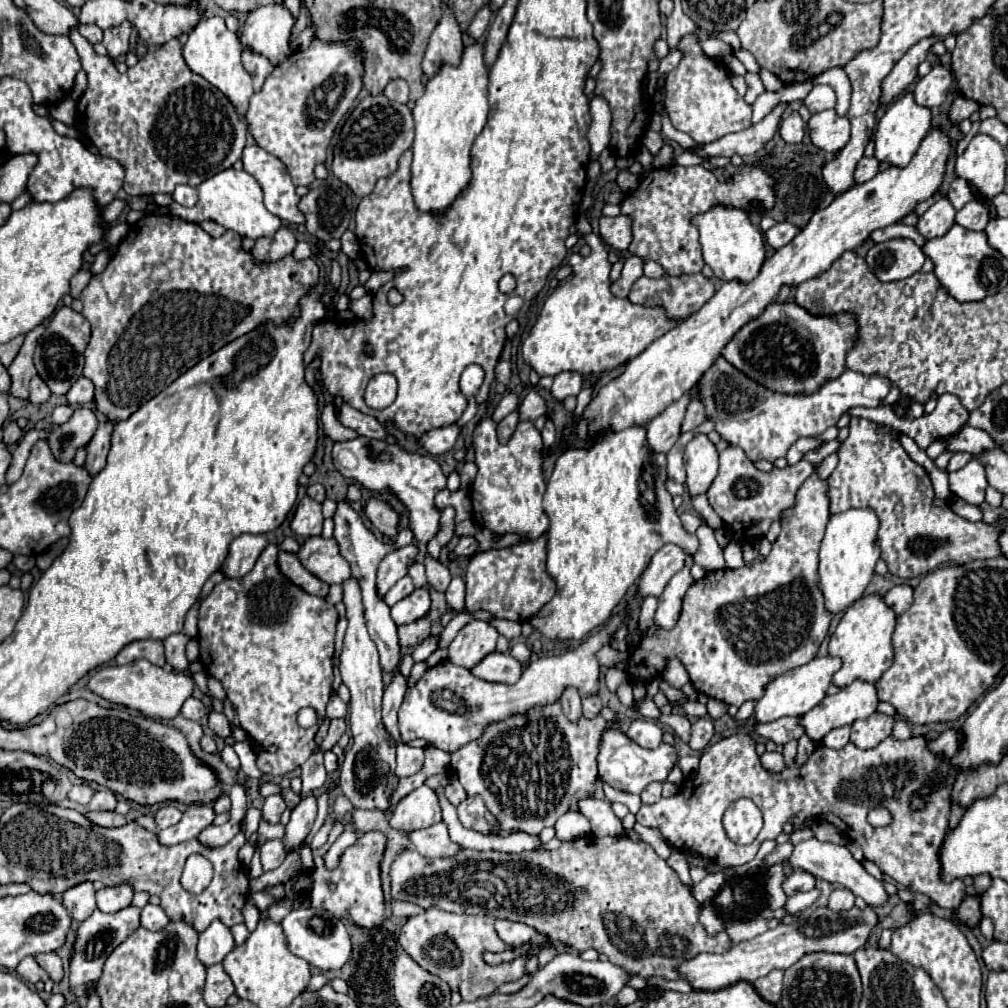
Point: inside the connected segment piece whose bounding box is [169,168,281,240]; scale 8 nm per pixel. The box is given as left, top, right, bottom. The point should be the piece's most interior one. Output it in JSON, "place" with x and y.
{"place":[232,198]}

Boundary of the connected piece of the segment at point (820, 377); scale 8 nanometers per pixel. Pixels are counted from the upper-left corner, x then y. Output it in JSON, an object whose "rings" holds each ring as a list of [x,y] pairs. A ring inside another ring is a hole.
{"rings":[[[797,302],[785,304],[769,304],[765,312],[745,324],[735,338],[723,348],[723,358],[729,360],[739,372],[745,372],[757,384],[765,384],[765,388],[773,388],[773,392],[817,392],[825,380],[833,380],[833,376],[841,376],[845,372],[845,356],[849,348],[857,342],[857,318],[851,312],[837,312],[833,316],[813,316],[805,312]]]}

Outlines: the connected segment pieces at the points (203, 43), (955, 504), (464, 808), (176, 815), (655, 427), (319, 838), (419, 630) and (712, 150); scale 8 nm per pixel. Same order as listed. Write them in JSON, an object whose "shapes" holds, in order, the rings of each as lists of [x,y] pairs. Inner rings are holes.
{"shapes":[[[[221,16],[203,18],[197,24],[197,28],[189,32],[189,38],[183,46],[183,58],[187,66],[195,74],[201,74],[205,80],[209,80],[215,88],[219,88],[235,104],[239,116],[245,116],[249,98],[253,96],[253,78],[249,76],[249,72],[245,72],[241,64],[241,52],[243,52],[243,46],[241,46],[239,34],[227,30],[225,20]]],[[[961,498],[951,500],[951,508],[953,508],[959,516],[963,516],[963,518],[967,518],[967,520],[971,520],[971,522],[979,522],[979,520],[983,520],[983,512],[981,512],[981,508],[975,506],[975,504],[965,504],[965,500],[961,500]]],[[[467,796],[457,806],[457,814],[459,814],[461,824],[469,830],[477,830],[485,836],[489,836],[497,830],[497,820],[493,820],[493,814],[485,808],[481,796]]],[[[165,804],[155,812],[155,822],[159,828],[169,828],[169,826],[177,824],[179,820],[181,820],[181,810],[171,804]]],[[[699,386],[691,388],[647,424],[647,440],[655,452],[669,452],[671,446],[677,442],[681,434],[681,420],[685,418],[685,408],[699,394],[699,390]]],[[[325,823],[315,834],[311,842],[311,849],[316,850],[323,846],[328,839],[329,833],[332,829],[333,823]]],[[[421,618],[421,620],[415,620],[411,624],[401,624],[397,626],[397,634],[399,634],[399,644],[403,648],[409,648],[409,646],[417,646],[421,640],[425,640],[431,632],[431,622],[427,618]]],[[[777,106],[759,124],[753,124],[747,130],[723,136],[721,140],[715,140],[715,142],[709,142],[709,144],[701,144],[697,148],[689,148],[687,152],[693,152],[693,154],[701,156],[703,160],[709,160],[709,158],[715,158],[715,156],[727,156],[727,158],[731,158],[733,154],[739,154],[739,156],[755,154],[777,132],[779,120],[781,120],[781,114],[785,112],[785,108],[787,106]]]]}

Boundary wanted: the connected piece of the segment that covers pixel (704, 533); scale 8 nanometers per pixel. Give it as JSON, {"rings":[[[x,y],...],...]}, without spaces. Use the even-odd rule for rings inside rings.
{"rings":[[[701,526],[697,530],[697,538],[699,538],[699,550],[693,554],[693,562],[699,564],[705,572],[715,572],[725,568],[723,550],[715,540],[713,530],[709,526]]]}

